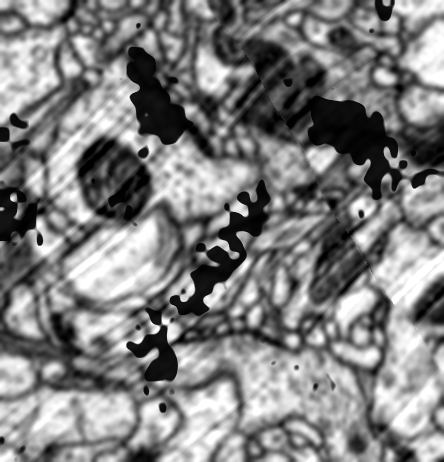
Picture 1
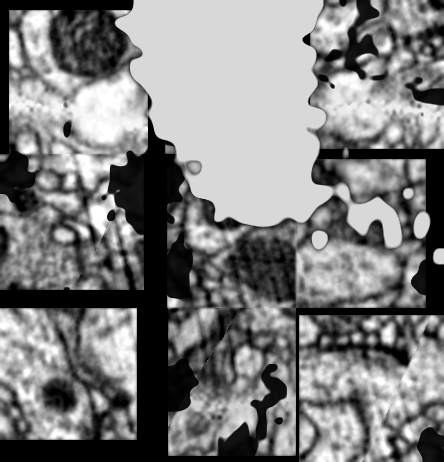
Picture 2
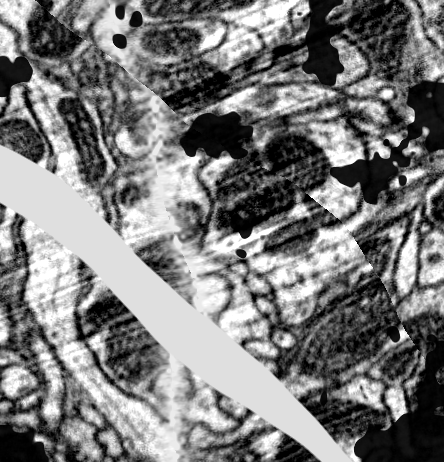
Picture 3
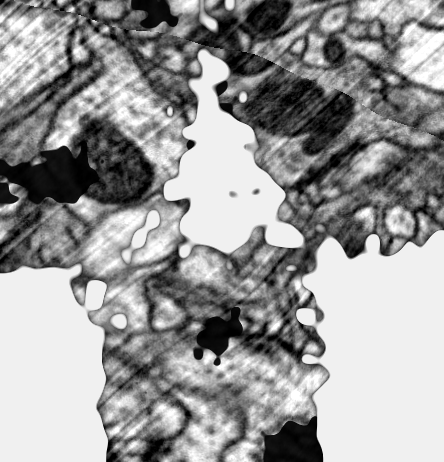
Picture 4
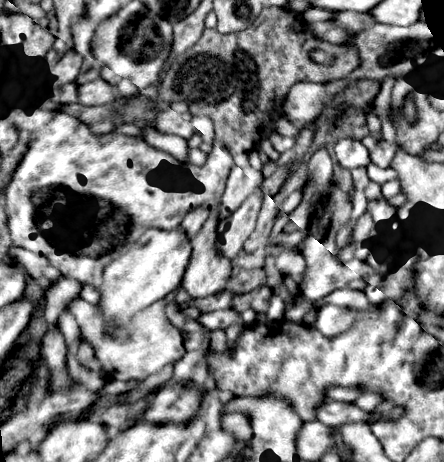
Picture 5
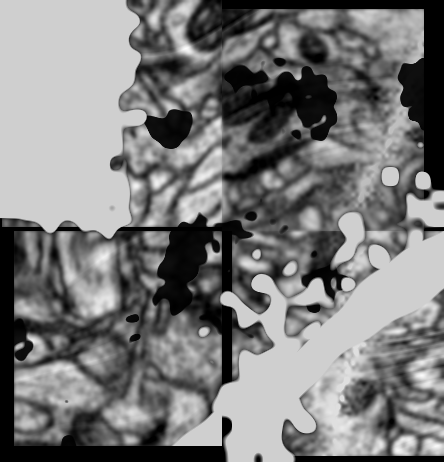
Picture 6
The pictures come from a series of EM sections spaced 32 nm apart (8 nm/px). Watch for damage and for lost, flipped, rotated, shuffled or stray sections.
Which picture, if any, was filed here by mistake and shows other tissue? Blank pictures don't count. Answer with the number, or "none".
3

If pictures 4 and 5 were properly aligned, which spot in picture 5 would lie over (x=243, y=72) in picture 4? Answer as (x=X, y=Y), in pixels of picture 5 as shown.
(x=144, y=62)

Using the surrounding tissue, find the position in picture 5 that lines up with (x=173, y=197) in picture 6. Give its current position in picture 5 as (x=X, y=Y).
(x=215, y=227)

